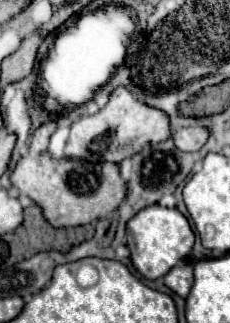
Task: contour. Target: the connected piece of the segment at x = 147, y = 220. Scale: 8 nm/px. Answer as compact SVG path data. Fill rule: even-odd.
M162 205L144 207L128 221L126 227L130 233L129 250L132 265L144 279L164 277L180 259L184 259L190 253L194 245L194 233L190 229L190 223L178 209L168 209Z

